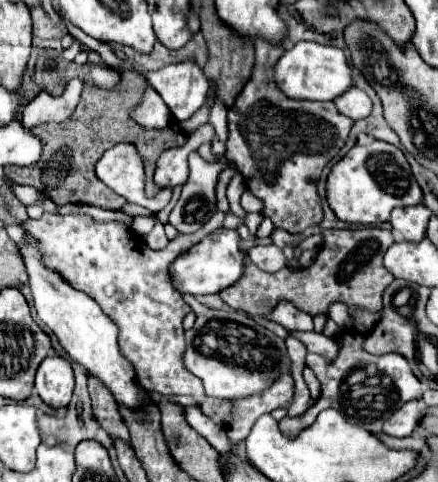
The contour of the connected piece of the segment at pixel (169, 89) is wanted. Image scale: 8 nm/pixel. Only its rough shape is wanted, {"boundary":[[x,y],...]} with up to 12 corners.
{"boundary":[[192,61],[140,73],[176,121],[200,109],[210,89]]}

